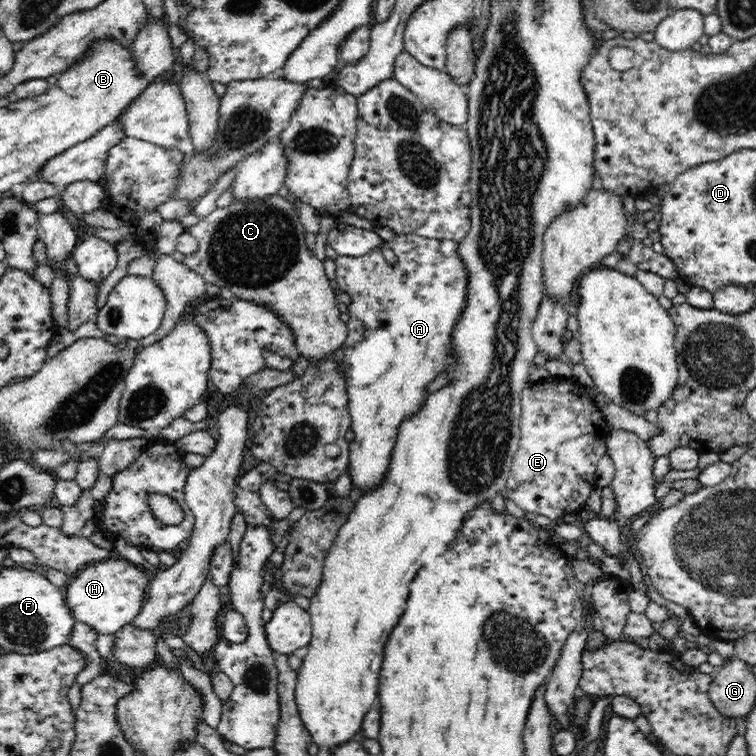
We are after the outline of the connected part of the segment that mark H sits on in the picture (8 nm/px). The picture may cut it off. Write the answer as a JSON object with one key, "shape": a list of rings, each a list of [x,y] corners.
{"shape":[[[107,560],[99,563],[92,563],[82,566],[78,572],[68,576],[66,581],[66,605],[74,617],[74,622],[84,623],[98,635],[114,635],[120,630],[124,624],[133,622],[134,617],[138,616],[140,606],[142,604],[142,596],[144,596],[144,588],[149,588],[149,582],[152,576],[136,565],[124,560]]]}

